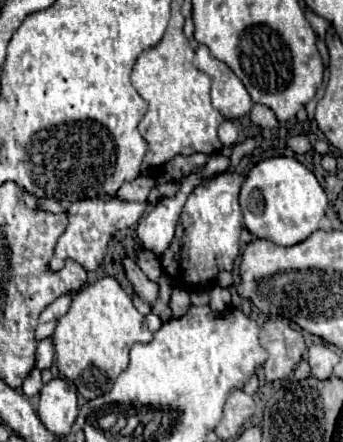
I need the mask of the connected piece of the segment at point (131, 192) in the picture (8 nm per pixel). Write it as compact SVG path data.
M140 175L134 181L124 183L118 189L116 197L122 199L122 201L140 201L140 203L144 203L148 193L150 193L150 189L148 189L148 175Z

